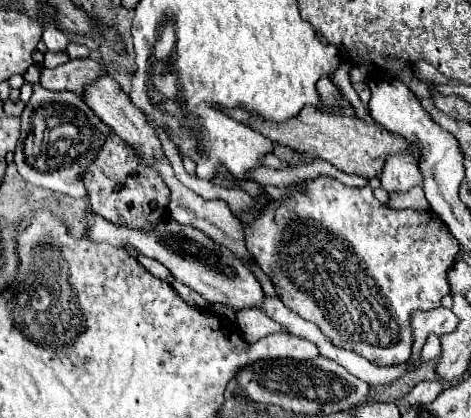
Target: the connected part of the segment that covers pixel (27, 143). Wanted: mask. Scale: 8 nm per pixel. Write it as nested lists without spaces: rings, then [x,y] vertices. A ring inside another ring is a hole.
[[[38,83],[32,85],[32,99],[22,113],[20,141],[16,145],[18,173],[32,185],[66,193],[72,197],[86,197],[84,171],[104,147],[112,129],[84,103],[84,99],[70,91],[46,91]],[[46,131],[50,137],[46,141]]]

